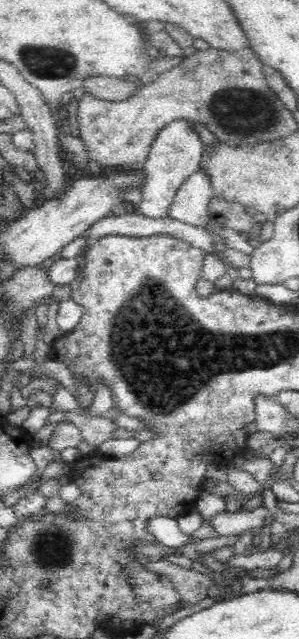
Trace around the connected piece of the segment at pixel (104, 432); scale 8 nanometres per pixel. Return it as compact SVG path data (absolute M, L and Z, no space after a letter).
M73 410L65 412L65 419L80 429L83 439L95 447L94 451L101 443L112 438L112 433L119 428L108 415L88 416Z

